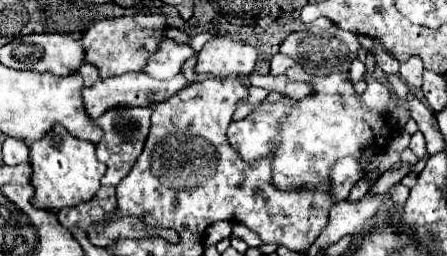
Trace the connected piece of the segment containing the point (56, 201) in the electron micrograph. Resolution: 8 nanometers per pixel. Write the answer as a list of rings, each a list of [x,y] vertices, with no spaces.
[[[59,123],[51,127],[39,141],[29,145],[29,159],[33,167],[31,183],[35,187],[35,197],[31,203],[39,209],[63,209],[89,201],[101,187],[99,181],[107,171],[107,167],[95,157],[95,145],[91,141],[73,137]]]

